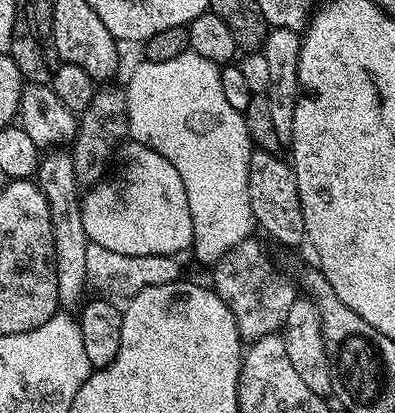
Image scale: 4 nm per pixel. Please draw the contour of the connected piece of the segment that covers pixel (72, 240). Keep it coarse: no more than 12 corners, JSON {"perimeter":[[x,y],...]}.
{"perimeter":[[41,158],[35,180],[55,239],[57,299],[80,310],[87,249],[73,158]]}

